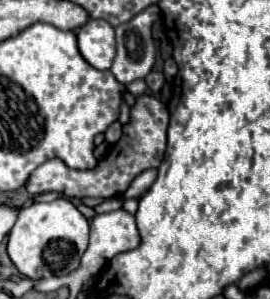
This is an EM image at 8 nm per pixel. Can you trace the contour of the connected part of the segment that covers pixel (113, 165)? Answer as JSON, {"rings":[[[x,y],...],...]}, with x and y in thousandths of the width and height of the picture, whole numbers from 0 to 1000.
{"rings":[[[526,314],[481,361],[481,401],[452,428],[452,462],[430,475],[415,508],[356,548],[356,562],[281,569],[252,562],[230,535],[193,528],[148,548],[96,602],[96,635],[133,656],[156,642],[222,642],[244,662],[415,662],[452,656],[481,609],[548,562],[585,562],[593,528],[615,502],[615,428],[622,428],[622,361],[570,321]]]}

